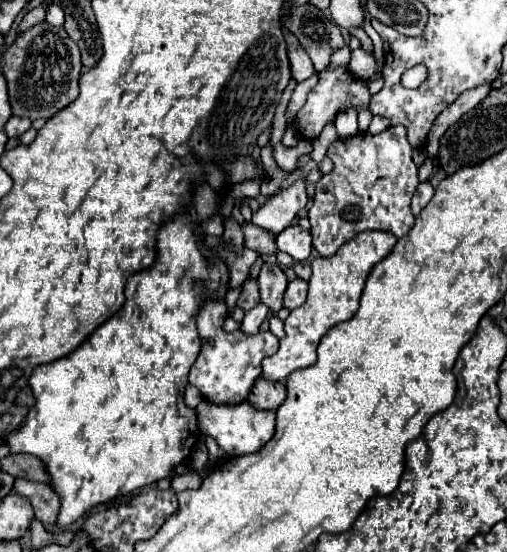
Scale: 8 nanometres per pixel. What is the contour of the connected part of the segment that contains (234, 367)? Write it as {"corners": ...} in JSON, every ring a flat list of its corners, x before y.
{"corners":[[204,298,204,304,198,314,198,334,202,340,202,352,190,370,188,382,200,390,206,402,212,404,244,402,250,388,254,386,256,378,262,372,260,362,266,356,276,354,278,350,278,338,270,330,258,334,242,334,242,330,224,332,222,326,226,318,228,318,228,306,224,298,222,300]]}

